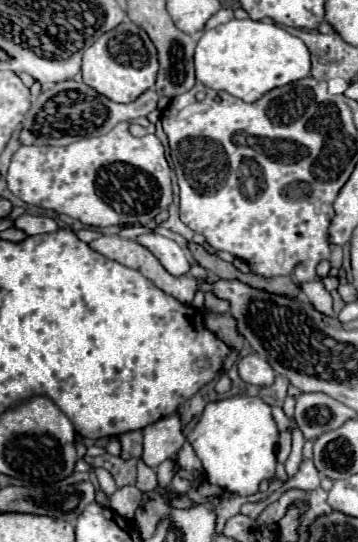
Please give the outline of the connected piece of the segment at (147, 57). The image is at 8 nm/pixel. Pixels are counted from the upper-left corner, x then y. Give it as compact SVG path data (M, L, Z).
M122 22L114 30L102 34L82 58L82 78L98 94L110 98L112 102L134 102L140 94L150 90L158 74L158 54L156 46L148 34L134 22Z

